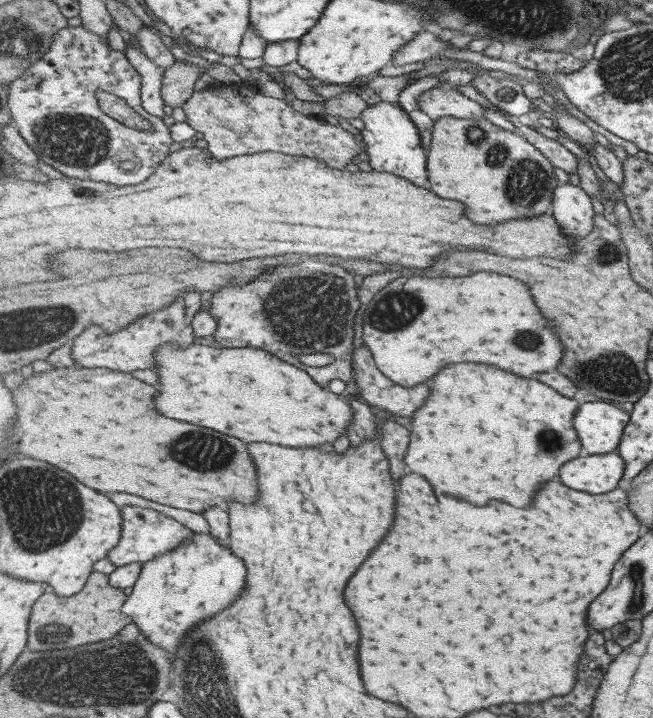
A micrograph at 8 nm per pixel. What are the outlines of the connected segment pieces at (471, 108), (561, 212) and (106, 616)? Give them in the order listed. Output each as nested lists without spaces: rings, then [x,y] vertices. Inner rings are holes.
[[[441,87],[421,92],[418,105],[434,121],[445,117],[467,118],[467,120],[486,120],[485,110],[479,102],[467,98],[459,90]]]
[[[566,182],[555,189],[553,210],[557,224],[563,228],[566,236],[582,239],[589,236],[595,228],[595,210],[593,200],[580,185]]]
[[[95,572],[82,592],[75,596],[59,598],[57,594],[45,594],[35,604],[35,614],[31,616],[31,646],[27,646],[27,652],[70,649],[117,636],[133,622],[131,616],[123,614],[127,599],[123,589],[111,586],[110,576],[101,572]]]

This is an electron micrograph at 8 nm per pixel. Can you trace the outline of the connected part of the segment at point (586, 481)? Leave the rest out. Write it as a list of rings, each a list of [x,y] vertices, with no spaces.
[[[619,452],[609,454],[582,454],[575,462],[563,466],[561,482],[591,494],[605,494],[619,488],[626,474],[625,459]]]

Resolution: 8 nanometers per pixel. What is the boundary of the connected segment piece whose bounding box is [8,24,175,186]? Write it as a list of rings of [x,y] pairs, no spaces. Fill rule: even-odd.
[[[82,24],[67,26],[55,34],[49,52],[31,61],[22,76],[9,84],[9,106],[15,126],[43,163],[71,178],[135,186],[148,178],[133,178],[133,172],[131,176],[125,174],[121,168],[123,152],[141,156],[141,162],[149,162],[157,150],[157,166],[151,166],[149,172],[155,172],[170,154],[169,148],[175,141],[171,127],[145,110],[141,73],[126,53],[112,50],[99,34],[93,34]],[[97,90],[125,99],[145,121],[150,122],[153,131],[129,128],[107,116],[99,108],[99,100],[95,97]]]

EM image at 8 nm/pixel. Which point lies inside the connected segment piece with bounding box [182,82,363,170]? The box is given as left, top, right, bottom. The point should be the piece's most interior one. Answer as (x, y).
(236, 119)

